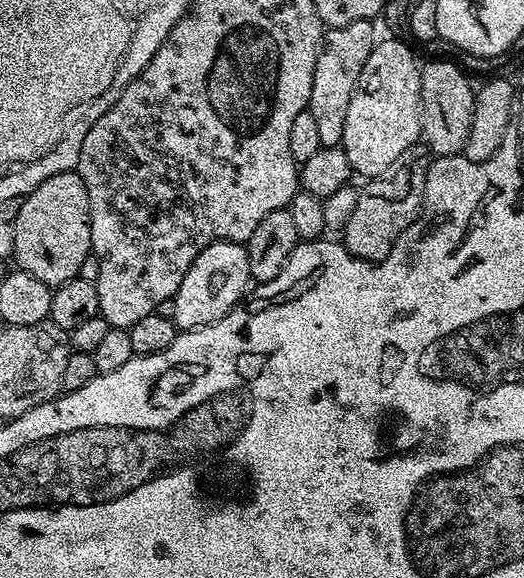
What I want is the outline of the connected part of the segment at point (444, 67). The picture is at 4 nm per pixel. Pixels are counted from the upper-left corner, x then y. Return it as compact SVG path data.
M432 60L420 70L420 135L429 153L433 157L459 156L470 138L470 122L474 122L474 102L476 94L474 84L464 77L464 72L448 60Z

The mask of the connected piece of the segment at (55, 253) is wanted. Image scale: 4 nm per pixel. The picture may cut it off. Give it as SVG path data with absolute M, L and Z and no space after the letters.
M74 172L54 174L54 178L46 178L38 190L25 196L21 202L21 210L11 222L14 230L14 250L12 256L17 260L19 271L29 272L43 284L59 286L68 280L79 277L82 262L92 250L92 235L90 234L90 198L86 194L86 186L82 178Z

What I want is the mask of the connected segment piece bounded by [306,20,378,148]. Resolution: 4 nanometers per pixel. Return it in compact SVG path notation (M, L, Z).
M372 20L350 22L341 28L328 28L320 42L320 53L314 66L314 86L310 90L310 102L306 111L314 114L317 129L322 137L322 148L338 148L343 145L346 130L346 110L350 106L350 98L354 94L354 86L358 86L358 74L362 74L362 66L366 66L366 58L370 58L372 49L378 43L378 35L372 29Z

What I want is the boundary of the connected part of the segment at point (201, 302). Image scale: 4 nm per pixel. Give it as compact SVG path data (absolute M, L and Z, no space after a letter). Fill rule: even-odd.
M219 240L216 244L206 246L206 250L202 250L202 254L194 258L190 270L186 270L186 278L182 278L182 286L178 286L176 295L172 297L174 302L172 320L180 330L210 326L245 299L252 283L250 258L244 244Z

